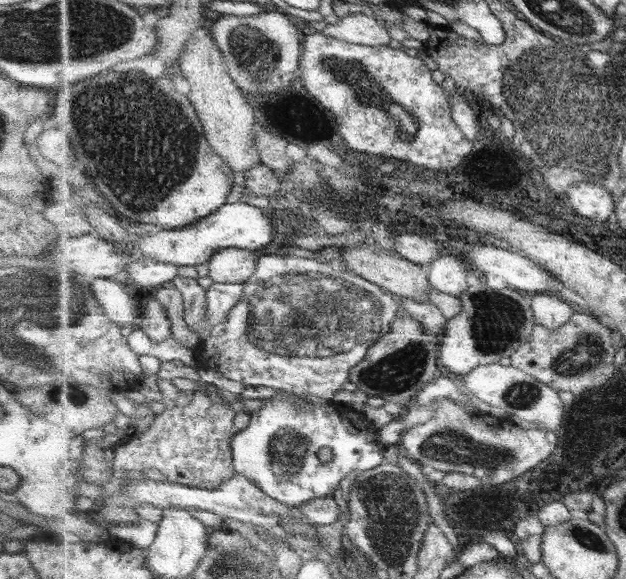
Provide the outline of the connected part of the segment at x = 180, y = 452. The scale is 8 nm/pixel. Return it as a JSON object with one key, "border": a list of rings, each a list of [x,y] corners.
{"border":[[[195,391],[189,404],[165,409],[145,432],[116,445],[113,463],[118,472],[157,469],[169,482],[215,490],[237,472],[232,453],[237,414],[235,407],[214,403],[205,391]]]}

